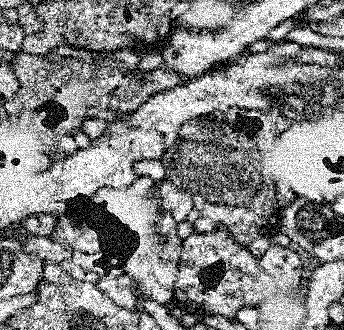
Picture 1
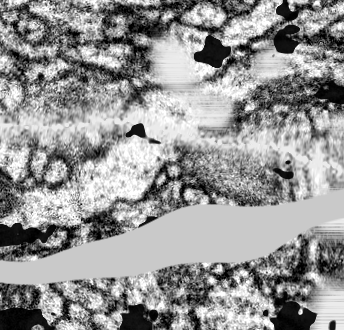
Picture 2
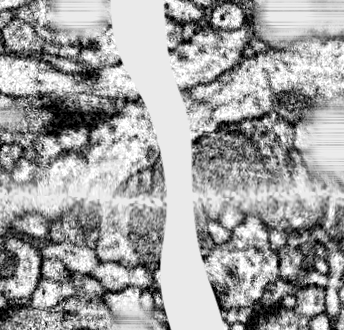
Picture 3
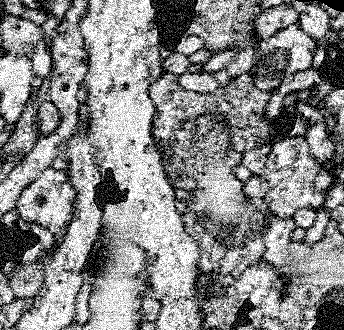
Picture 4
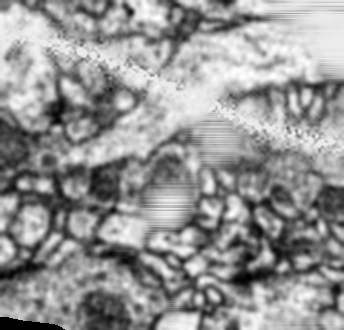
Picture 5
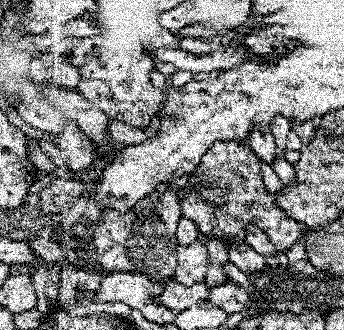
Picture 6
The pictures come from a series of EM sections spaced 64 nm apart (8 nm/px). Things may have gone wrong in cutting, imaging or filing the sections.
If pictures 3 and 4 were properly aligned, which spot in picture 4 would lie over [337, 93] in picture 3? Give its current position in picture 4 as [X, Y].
[147, 12]

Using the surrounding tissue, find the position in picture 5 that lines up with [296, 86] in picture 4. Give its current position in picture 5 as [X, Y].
[317, 234]

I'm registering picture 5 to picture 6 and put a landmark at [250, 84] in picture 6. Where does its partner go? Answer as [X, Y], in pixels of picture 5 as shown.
[267, 35]

